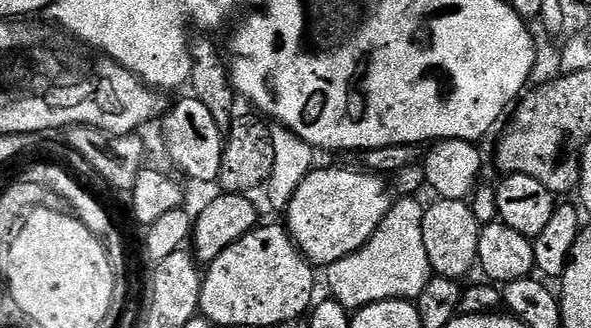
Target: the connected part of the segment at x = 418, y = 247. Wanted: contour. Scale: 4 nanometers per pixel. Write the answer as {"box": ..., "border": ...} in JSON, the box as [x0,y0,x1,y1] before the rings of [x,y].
{"box":[328,222,431,310],"border":[[[386,222],[379,229],[379,238],[374,238],[365,245],[360,252],[353,252],[347,258],[328,265],[329,292],[328,295],[338,300],[342,306],[350,310],[366,308],[375,302],[384,300],[416,301],[419,294],[423,294],[423,286],[431,279],[431,269],[427,258],[427,246],[423,246],[423,226],[420,222],[413,224],[393,224]]]}

